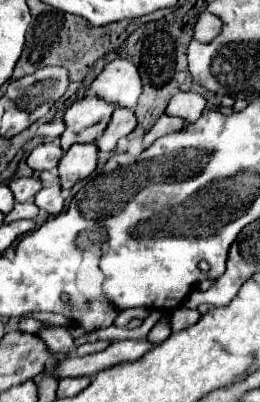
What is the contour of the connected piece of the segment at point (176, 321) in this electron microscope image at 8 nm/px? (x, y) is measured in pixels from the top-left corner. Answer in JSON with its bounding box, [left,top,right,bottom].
[170,306,200,332]

